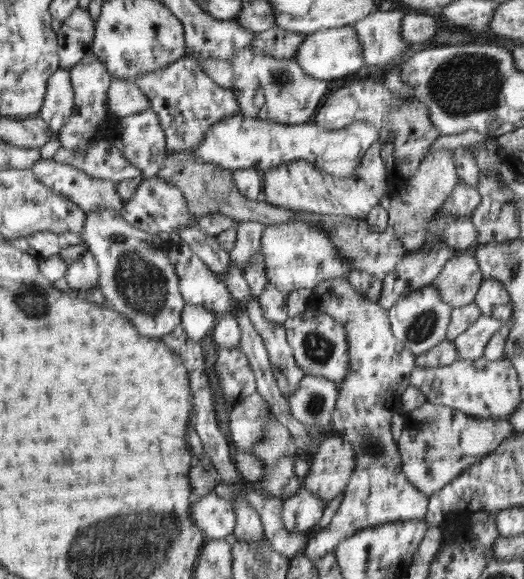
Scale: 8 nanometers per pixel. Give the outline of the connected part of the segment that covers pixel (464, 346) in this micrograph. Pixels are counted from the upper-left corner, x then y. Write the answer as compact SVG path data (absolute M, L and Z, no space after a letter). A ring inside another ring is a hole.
M481 313L471 327L453 340L457 348L458 359L476 360L481 358L491 337L505 324L506 322L499 318L495 319Z

